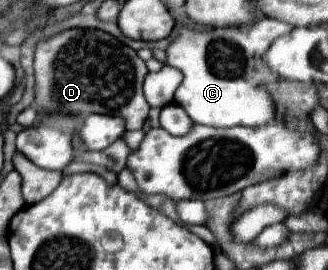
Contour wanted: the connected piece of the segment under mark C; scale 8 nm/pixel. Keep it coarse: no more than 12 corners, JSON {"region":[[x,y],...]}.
{"region":[[294,26],[182,28],[166,64],[194,124],[260,128],[282,112],[262,56]]}

